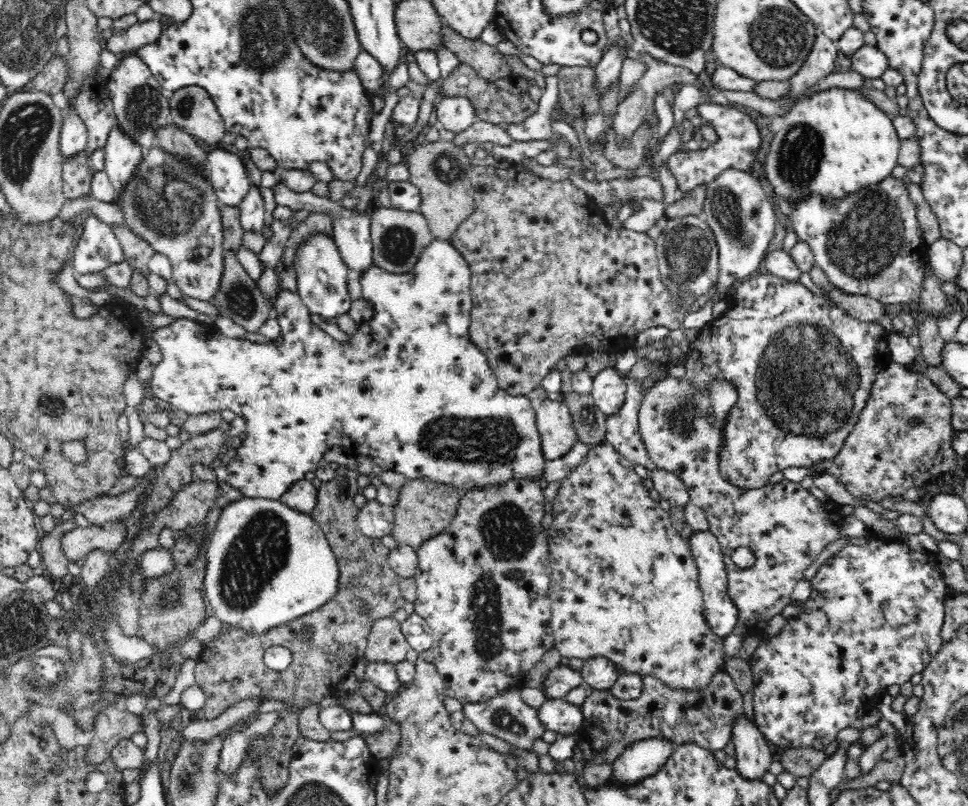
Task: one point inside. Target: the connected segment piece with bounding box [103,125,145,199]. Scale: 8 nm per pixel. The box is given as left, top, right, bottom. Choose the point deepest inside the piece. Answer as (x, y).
(122, 157)

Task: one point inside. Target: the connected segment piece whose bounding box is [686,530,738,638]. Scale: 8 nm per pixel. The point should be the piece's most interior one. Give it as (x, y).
(720, 613)

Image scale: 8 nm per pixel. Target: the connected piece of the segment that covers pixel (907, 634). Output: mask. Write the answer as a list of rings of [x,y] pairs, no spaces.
[[[872,535],[849,537],[846,543],[838,552],[829,556],[816,569],[816,575],[809,580],[811,593],[804,602],[802,615],[787,619],[781,631],[775,636],[765,638],[765,641],[748,658],[754,682],[754,723],[773,748],[811,747],[824,751],[833,740],[836,740],[836,735],[842,729],[859,725],[868,698],[874,698],[874,694],[880,694],[884,688],[894,686],[894,684],[902,685],[908,682],[914,674],[921,673],[944,644],[941,630],[945,621],[947,600],[951,593],[950,587],[944,580],[944,575],[941,574],[937,554],[912,550],[903,540],[887,540]]]

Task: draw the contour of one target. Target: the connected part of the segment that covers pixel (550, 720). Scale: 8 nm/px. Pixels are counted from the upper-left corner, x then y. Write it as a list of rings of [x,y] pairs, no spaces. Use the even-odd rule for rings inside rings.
[[[546,699],[538,709],[544,728],[557,734],[571,737],[582,726],[584,717],[581,705],[574,705],[562,699]]]

